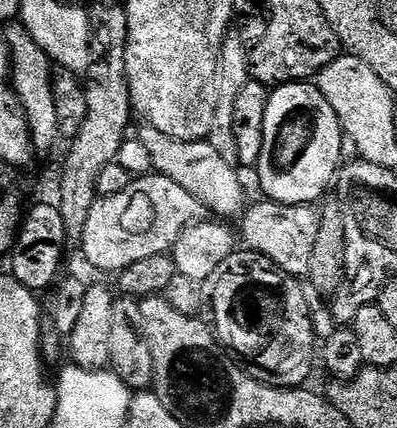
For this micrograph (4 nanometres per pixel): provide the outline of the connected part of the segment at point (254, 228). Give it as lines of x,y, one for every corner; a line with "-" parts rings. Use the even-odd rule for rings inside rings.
261,199
258,205
250,204
241,214
239,237
240,240
242,237
255,252
262,253
269,260
266,262
272,263
280,272
287,273
294,279
305,279
309,275
308,264
311,262
311,251
314,250
315,239
318,238
320,219
320,212
313,205
284,205
278,201

